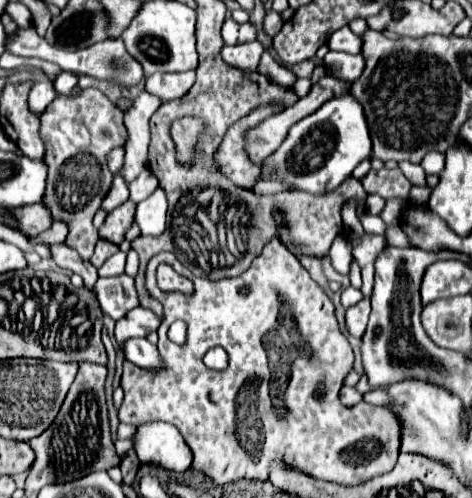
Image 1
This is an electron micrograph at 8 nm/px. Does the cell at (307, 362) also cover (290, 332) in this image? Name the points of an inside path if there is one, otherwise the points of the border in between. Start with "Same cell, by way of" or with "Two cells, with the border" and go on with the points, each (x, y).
Same cell, by way of (301, 347)

